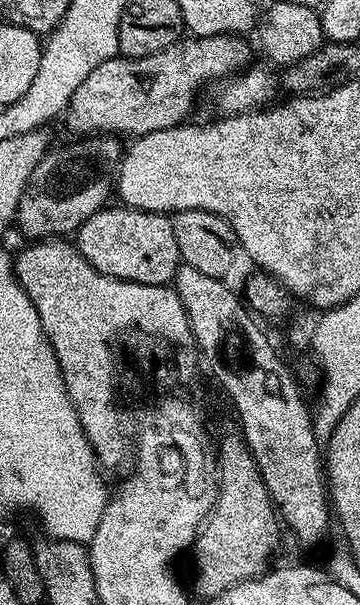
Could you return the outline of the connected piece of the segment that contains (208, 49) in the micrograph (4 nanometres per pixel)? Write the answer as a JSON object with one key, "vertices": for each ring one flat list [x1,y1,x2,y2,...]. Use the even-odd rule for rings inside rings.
{"vertices":[[238,34,191,35,179,38,166,49,147,57,117,55,108,62,100,62,100,66,80,82,76,94,72,94,64,113,66,128,78,138,110,133,137,138,189,121,190,111,198,100,198,91,205,84,236,76,251,63,250,44,246,40,249,39]]}

